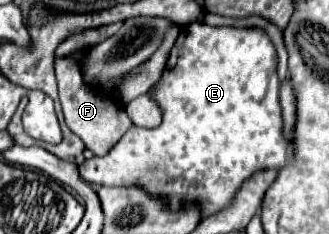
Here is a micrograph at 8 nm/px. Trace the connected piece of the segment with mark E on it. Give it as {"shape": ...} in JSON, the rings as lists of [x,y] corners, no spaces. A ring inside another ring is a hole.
{"shape":[[[200,22],[180,30],[164,66],[164,74],[152,86],[150,96],[160,104],[162,124],[158,128],[128,130],[106,156],[90,158],[80,166],[80,176],[98,186],[144,186],[150,194],[164,198],[164,204],[180,208],[184,200],[198,202],[204,218],[228,206],[240,184],[258,170],[280,170],[288,162],[288,142],[282,134],[282,110],[278,100],[276,50],[258,28],[214,28]]]}

